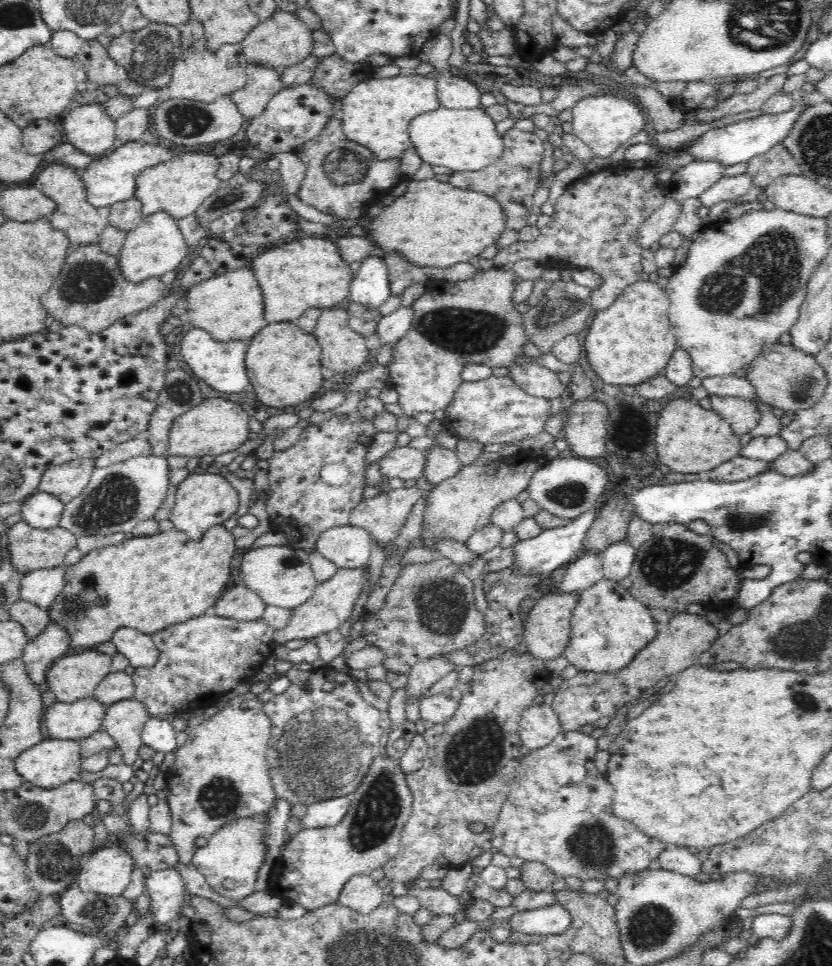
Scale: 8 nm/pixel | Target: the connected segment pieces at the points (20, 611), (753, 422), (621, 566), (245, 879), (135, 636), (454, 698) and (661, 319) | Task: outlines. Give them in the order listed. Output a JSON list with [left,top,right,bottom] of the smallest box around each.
[[10,599,50,640],[709,394,762,437],[601,540,637,582],[192,813,267,901],[110,627,159,668],[419,688,464,725],[585,280,677,385]]

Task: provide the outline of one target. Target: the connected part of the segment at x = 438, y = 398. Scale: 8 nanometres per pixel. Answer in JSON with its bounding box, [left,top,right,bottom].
[388,266,528,417]

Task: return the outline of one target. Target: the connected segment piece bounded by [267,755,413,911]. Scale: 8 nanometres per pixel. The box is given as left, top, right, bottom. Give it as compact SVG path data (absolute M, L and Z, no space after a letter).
M387 755L374 758L364 781L351 795L351 805L342 822L336 826L317 829L304 827L304 830L294 834L285 844L276 862L267 890L276 893L285 906L300 905L310 911L338 903L340 893L350 878L358 874L372 874L376 868L383 867L391 858L398 856L401 849L401 832L412 814L412 805L413 794L398 761L392 761Z

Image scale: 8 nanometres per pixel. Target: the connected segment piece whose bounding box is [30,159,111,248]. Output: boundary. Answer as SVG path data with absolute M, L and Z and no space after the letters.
M48 159L30 184L38 188L48 199L56 202L56 210L49 218L49 222L55 230L62 230L67 235L70 248L74 248L76 245L87 245L91 242L99 241L100 234L110 223L111 208L96 208L90 204L80 173L74 172L70 166L58 164Z

